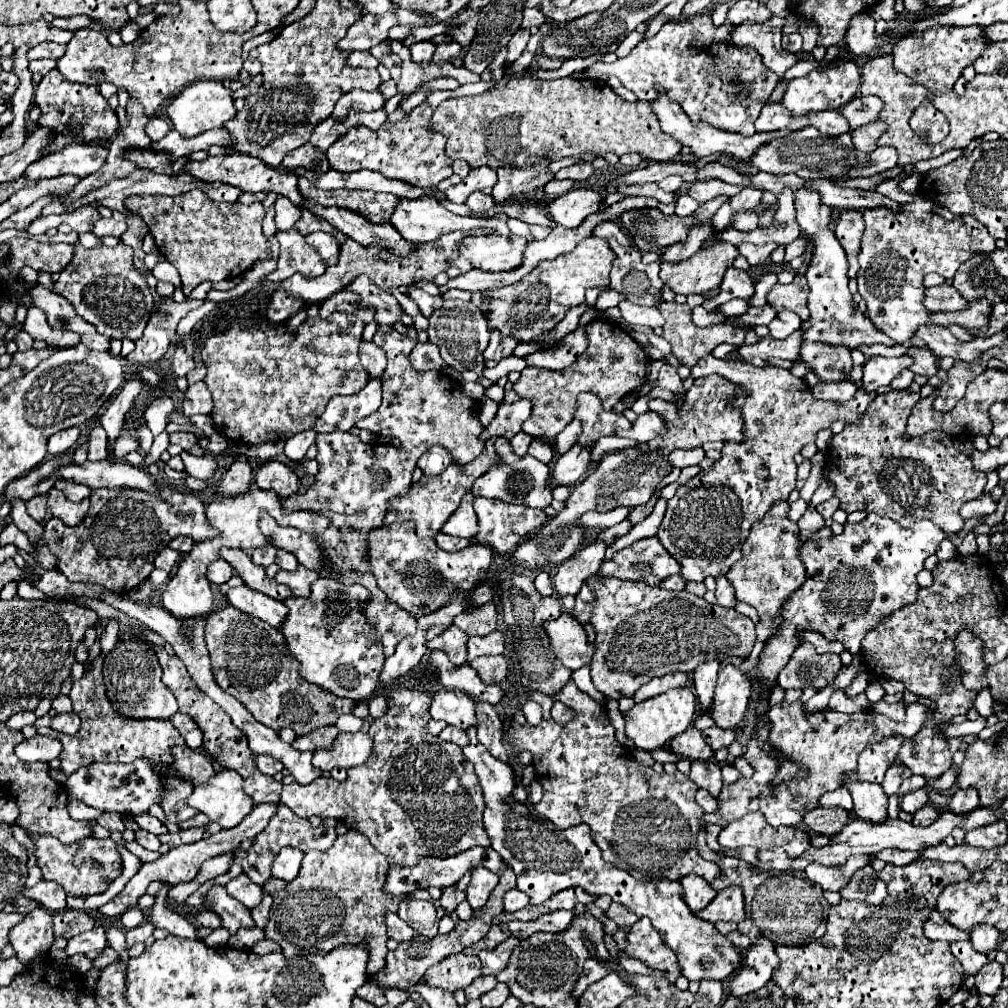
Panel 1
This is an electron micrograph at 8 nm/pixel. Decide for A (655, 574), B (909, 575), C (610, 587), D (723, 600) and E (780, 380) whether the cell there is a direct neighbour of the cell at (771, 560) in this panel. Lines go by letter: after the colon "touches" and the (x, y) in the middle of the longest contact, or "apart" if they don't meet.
A: apart
B: touches (790, 594)
C: touches (755, 632)
D: touches (731, 588)
E: touches (750, 530)

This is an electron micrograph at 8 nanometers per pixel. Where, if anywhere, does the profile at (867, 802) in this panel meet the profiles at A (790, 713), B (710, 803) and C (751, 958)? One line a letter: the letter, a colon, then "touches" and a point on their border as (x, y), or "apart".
A: touches (844, 774)
B: apart
C: apart

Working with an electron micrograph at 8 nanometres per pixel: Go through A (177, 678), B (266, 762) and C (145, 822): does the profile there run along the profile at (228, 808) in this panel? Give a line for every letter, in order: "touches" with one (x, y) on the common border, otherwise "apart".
A: touches (242, 784)
B: apart
C: apart

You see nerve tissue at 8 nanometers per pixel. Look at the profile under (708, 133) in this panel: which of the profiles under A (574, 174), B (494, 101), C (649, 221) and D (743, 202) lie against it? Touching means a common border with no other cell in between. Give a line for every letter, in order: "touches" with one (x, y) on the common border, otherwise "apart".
A: apart
B: touches (660, 126)
C: apart
D: apart

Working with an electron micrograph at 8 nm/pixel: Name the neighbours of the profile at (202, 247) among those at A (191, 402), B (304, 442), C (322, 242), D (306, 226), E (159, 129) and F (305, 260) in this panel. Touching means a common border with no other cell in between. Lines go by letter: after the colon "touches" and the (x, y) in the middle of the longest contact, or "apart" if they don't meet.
A: apart
B: apart
C: apart
D: apart
E: apart
F: touches (279, 246)

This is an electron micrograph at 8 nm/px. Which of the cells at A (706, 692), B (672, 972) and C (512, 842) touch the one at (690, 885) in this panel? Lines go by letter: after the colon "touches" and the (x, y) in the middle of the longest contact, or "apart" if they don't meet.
A: apart
B: apart
C: touches (684, 899)

